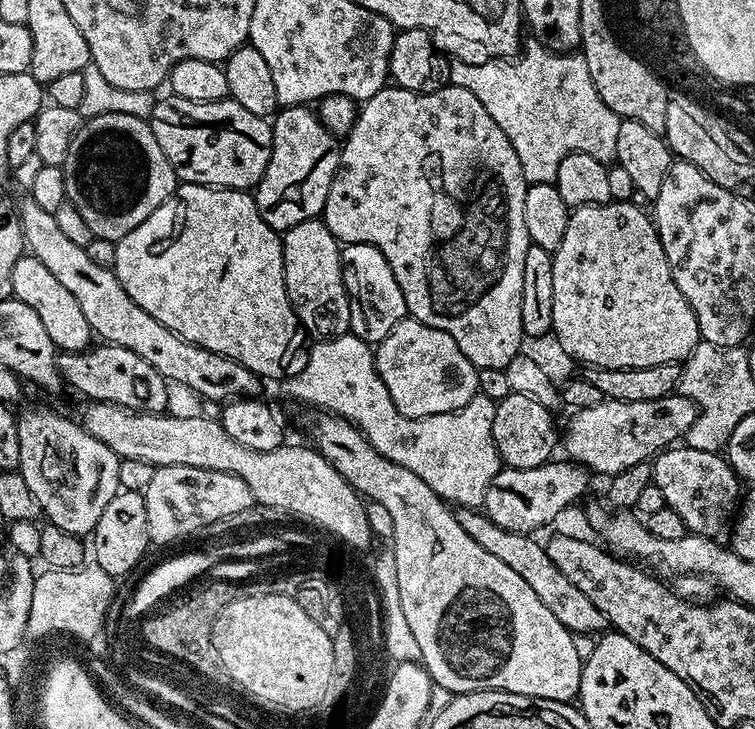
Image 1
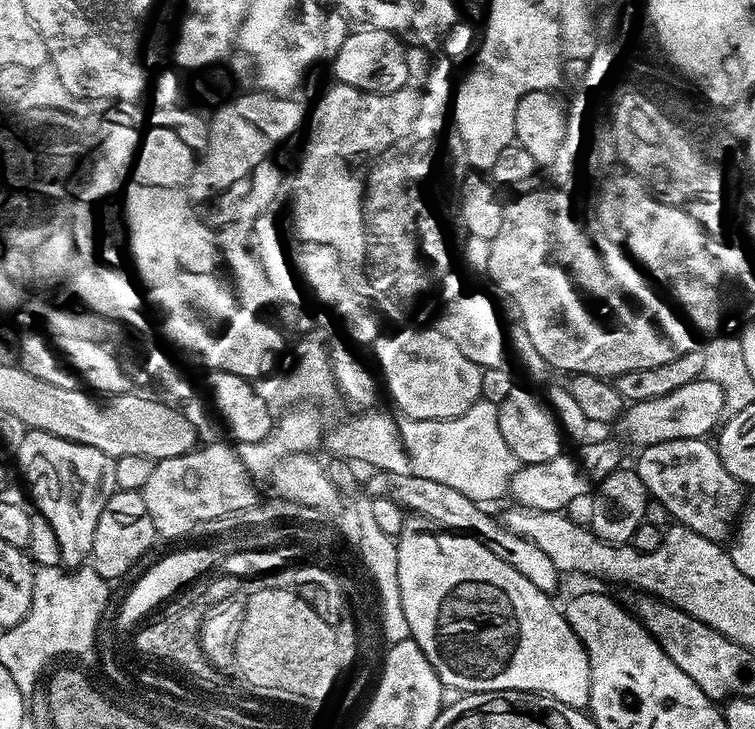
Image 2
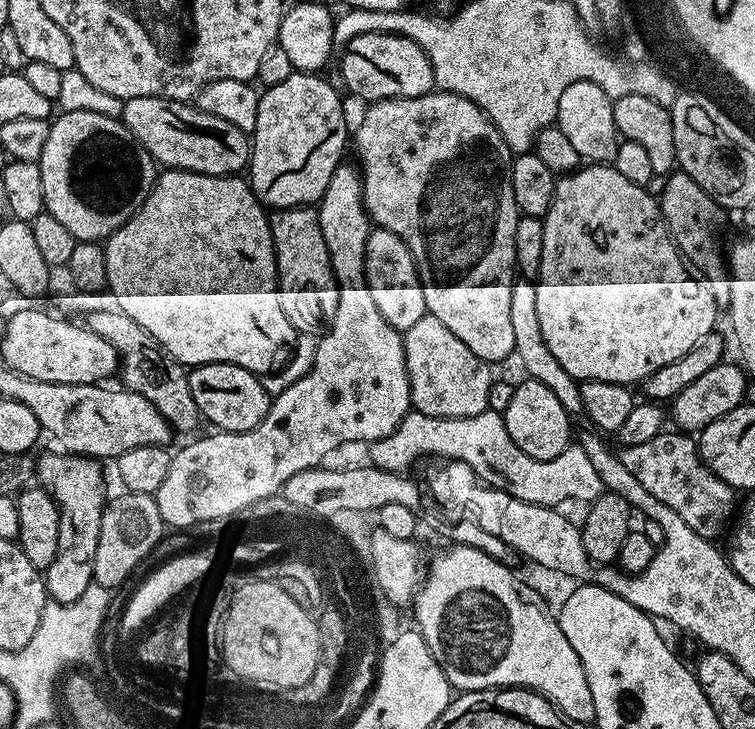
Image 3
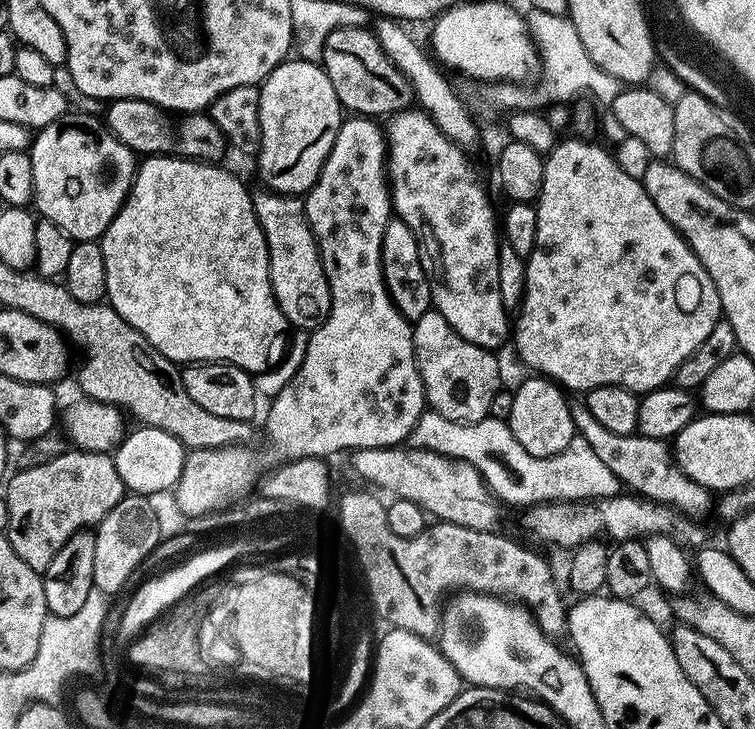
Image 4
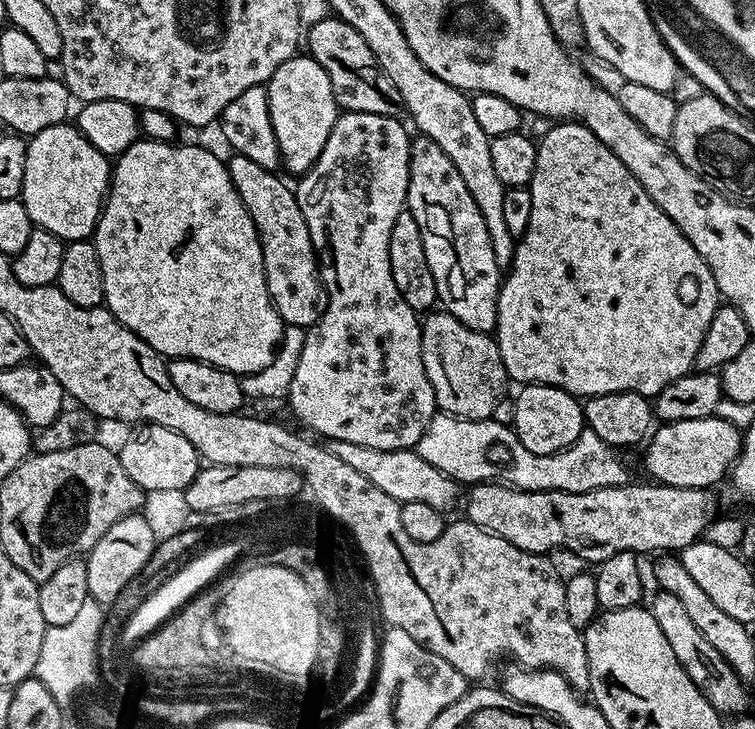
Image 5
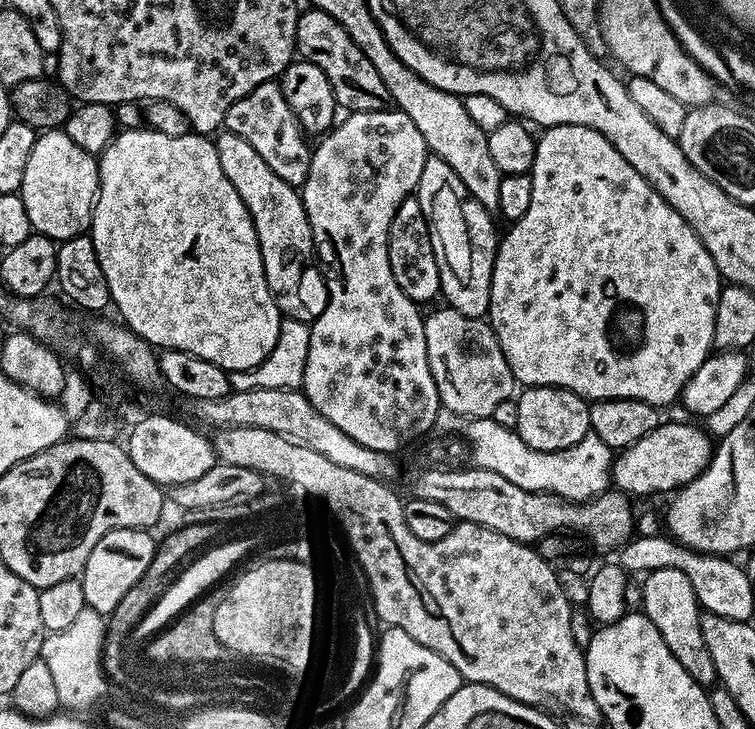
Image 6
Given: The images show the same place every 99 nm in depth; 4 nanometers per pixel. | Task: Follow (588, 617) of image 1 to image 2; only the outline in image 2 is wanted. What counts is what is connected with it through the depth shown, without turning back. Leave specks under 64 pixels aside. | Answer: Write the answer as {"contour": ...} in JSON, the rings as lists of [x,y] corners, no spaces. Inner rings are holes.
{"contour":[[[373,471],[371,475],[372,477],[369,475],[366,480],[366,491],[369,495],[390,498],[402,509],[423,518],[429,525],[435,526],[437,529],[471,534],[475,540],[482,542],[482,546],[486,546],[486,550],[490,550],[490,554],[502,558],[502,562],[506,562],[506,566],[514,566],[514,570],[518,570],[518,574],[522,574],[522,578],[534,582],[534,586],[538,586],[538,590],[549,594],[555,593],[558,571],[550,557],[534,542],[507,529],[496,516],[492,517],[484,509],[487,507],[466,498],[466,494],[462,494],[450,486],[442,486],[442,482],[431,481],[430,478],[414,478],[414,474],[390,474],[378,471]]]}

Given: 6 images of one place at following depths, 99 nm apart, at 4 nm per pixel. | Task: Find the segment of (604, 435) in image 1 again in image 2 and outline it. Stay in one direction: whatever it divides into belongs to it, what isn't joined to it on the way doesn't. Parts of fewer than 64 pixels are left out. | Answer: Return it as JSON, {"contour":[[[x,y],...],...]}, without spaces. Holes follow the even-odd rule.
{"contour":[[[706,379],[695,380],[662,398],[650,398],[650,402],[629,403],[618,427],[624,431],[623,439],[629,445],[647,446],[658,442],[670,442],[678,438],[707,437],[712,427],[715,429],[725,415],[722,389],[715,382]]]}

